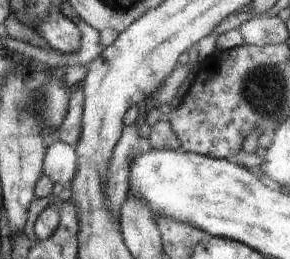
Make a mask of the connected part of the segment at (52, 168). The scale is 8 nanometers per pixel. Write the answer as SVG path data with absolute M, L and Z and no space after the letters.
M52 140L43 158L43 173L53 184L69 185L77 174L77 154L74 147Z

